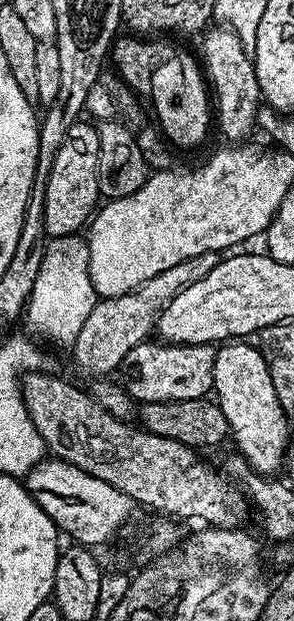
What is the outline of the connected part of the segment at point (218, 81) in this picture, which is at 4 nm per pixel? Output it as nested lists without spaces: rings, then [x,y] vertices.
[[[224,25],[214,26],[212,29],[204,32],[205,38],[205,59],[203,58],[203,67],[207,72],[208,82],[211,84],[212,94],[215,96],[215,123],[221,126],[221,131],[226,135],[229,141],[245,141],[249,134],[259,123],[259,108],[263,100],[257,74],[253,68],[253,57],[248,55],[235,33]]]

